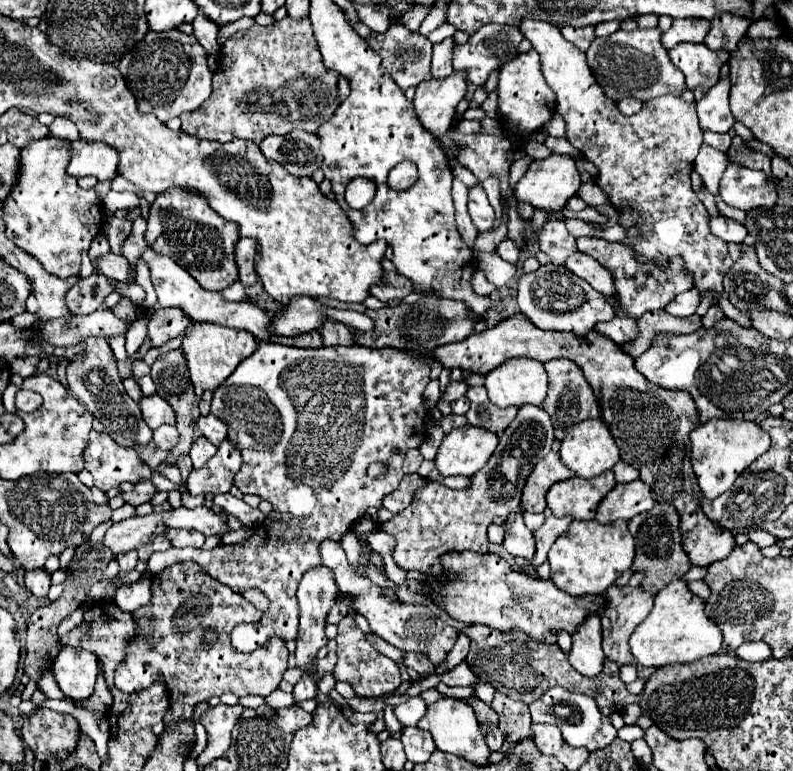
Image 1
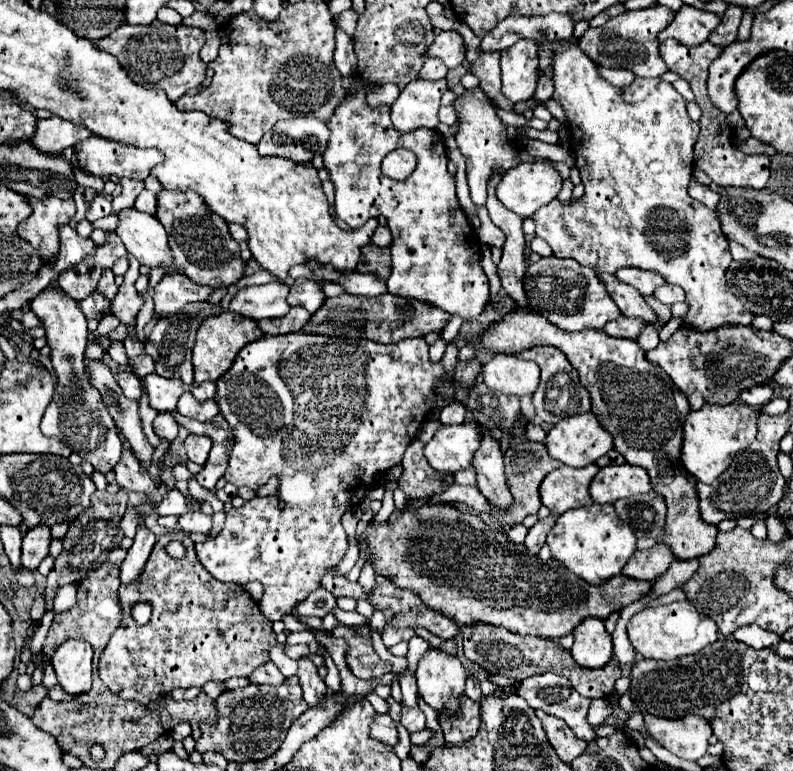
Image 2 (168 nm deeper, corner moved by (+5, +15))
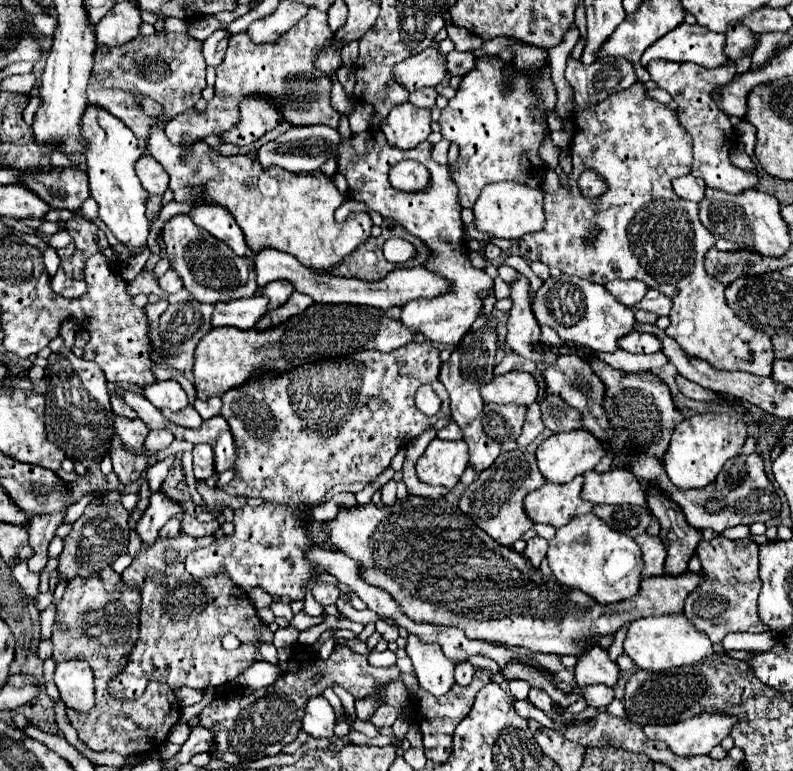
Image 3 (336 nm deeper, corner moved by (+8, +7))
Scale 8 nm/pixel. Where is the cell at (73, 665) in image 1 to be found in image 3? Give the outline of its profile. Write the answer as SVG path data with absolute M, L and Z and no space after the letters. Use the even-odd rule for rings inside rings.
M69 660L57 664L55 684L67 708L89 712L95 704L93 672L85 660Z

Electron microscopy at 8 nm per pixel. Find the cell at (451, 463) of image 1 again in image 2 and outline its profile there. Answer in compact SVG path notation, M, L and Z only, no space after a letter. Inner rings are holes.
M472 420L454 426L440 426L424 448L428 464L438 472L448 474L470 468L472 456L480 448L480 432L484 432L484 428Z

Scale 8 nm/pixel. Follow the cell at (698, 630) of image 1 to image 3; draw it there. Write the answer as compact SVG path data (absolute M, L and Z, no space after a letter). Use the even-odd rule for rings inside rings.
M671 614L671 616L651 616L639 618L629 624L627 638L623 642L623 652L635 662L641 670L661 672L685 664L695 664L713 654L711 640L699 632L685 614Z

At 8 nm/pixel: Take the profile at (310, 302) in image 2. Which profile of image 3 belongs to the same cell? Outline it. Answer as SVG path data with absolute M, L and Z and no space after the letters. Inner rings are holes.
M283 280L261 288L261 294L269 298L269 308L279 308L283 302L287 302L291 292L293 292L293 286L289 282L283 282Z

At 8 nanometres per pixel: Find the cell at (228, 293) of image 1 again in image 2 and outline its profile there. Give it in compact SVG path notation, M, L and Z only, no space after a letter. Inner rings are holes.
M174 272L166 274L160 284L154 288L154 312L156 318L162 320L162 316L174 316L180 312L186 304L194 302L206 302L212 296L212 288L204 288L200 284L194 284L188 276Z

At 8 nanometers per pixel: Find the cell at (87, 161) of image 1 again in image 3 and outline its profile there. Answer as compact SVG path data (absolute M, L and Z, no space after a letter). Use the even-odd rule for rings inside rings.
M141 156L135 164L135 170L141 180L141 186L149 194L165 194L165 190L169 188L169 174L153 156Z

